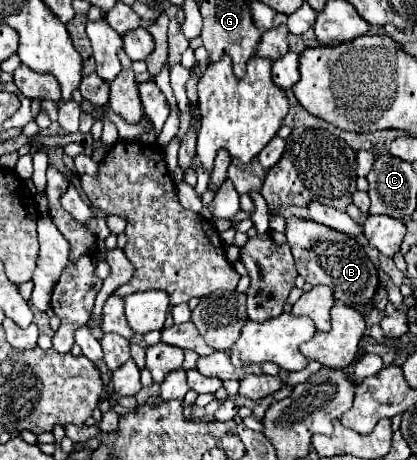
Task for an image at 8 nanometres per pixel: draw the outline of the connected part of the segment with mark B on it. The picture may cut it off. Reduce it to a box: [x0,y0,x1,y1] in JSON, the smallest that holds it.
[284,216,380,306]

